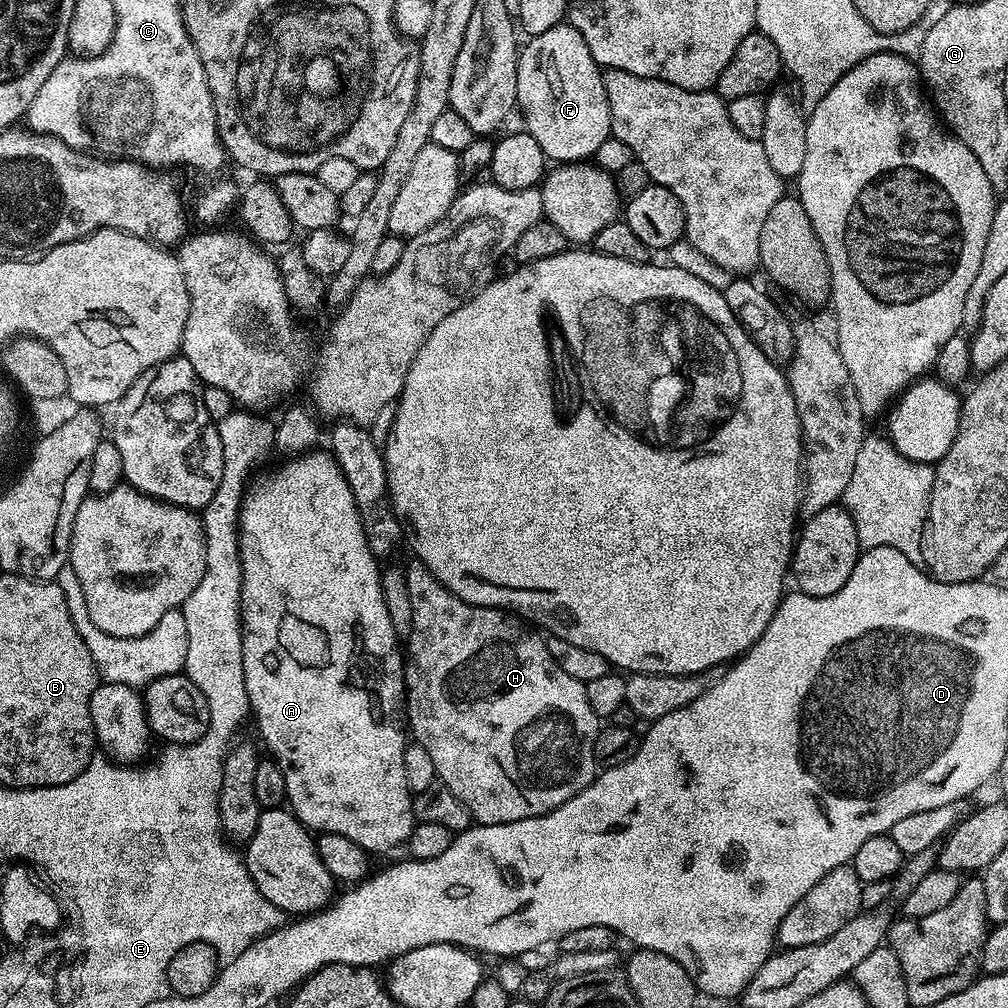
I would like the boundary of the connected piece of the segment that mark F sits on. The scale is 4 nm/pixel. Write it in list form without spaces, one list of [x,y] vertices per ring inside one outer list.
[[[563,22],[554,26],[545,33],[531,37],[527,41],[528,45],[521,47],[518,52],[516,61],[516,69],[518,70],[518,78],[516,79],[516,103],[518,112],[524,115],[523,127],[534,138],[534,142],[538,142],[538,146],[542,146],[545,157],[552,162],[584,162],[592,158],[602,142],[612,136],[612,115],[610,114],[610,102],[606,94],[606,86],[604,85],[604,72],[599,64],[590,54],[590,46],[586,46],[586,42],[582,38],[582,34],[578,34],[578,30],[573,28],[571,24]]]

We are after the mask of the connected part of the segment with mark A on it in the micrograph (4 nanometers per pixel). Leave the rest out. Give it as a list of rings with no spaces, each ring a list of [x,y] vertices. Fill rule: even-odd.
[[[313,450],[306,455],[297,457],[296,462],[290,463],[272,482],[265,492],[253,491],[245,495],[244,507],[240,509],[240,560],[242,561],[242,590],[240,591],[240,627],[242,629],[242,666],[244,667],[244,681],[248,691],[248,707],[251,715],[255,718],[256,728],[260,731],[260,736],[264,739],[264,744],[269,748],[271,759],[276,761],[276,765],[282,770],[282,778],[286,778],[287,803],[295,816],[304,823],[305,828],[313,833],[333,832],[342,834],[350,838],[359,848],[363,848],[365,853],[384,852],[387,848],[396,848],[407,841],[408,836],[414,827],[414,817],[412,814],[412,802],[414,793],[406,786],[406,770],[404,769],[404,750],[406,747],[406,693],[404,691],[404,661],[405,653],[402,651],[401,637],[396,635],[394,622],[390,622],[390,614],[386,614],[386,602],[382,598],[382,586],[380,585],[381,565],[378,558],[373,554],[370,546],[367,545],[366,534],[363,533],[362,518],[359,517],[358,506],[355,505],[354,494],[339,468],[339,462],[335,456],[327,451]]]

